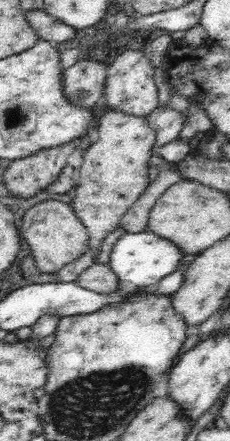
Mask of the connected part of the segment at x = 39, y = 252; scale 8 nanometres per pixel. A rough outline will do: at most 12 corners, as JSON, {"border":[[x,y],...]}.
{"border":[[44,201],[22,217],[38,269],[56,273],[90,251],[70,204]]}

